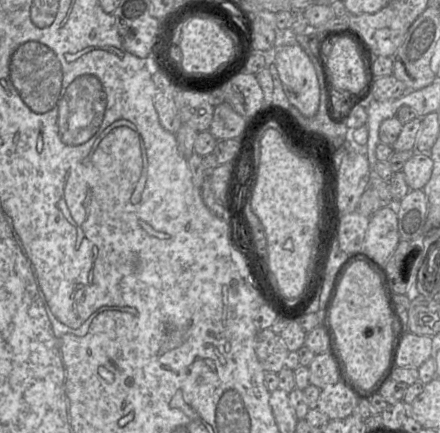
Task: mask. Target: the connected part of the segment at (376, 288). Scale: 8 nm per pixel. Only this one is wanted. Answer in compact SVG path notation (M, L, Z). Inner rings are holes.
M358 260L345 272L330 310L329 324L349 374L370 389L390 367L394 332L384 281L366 262Z

